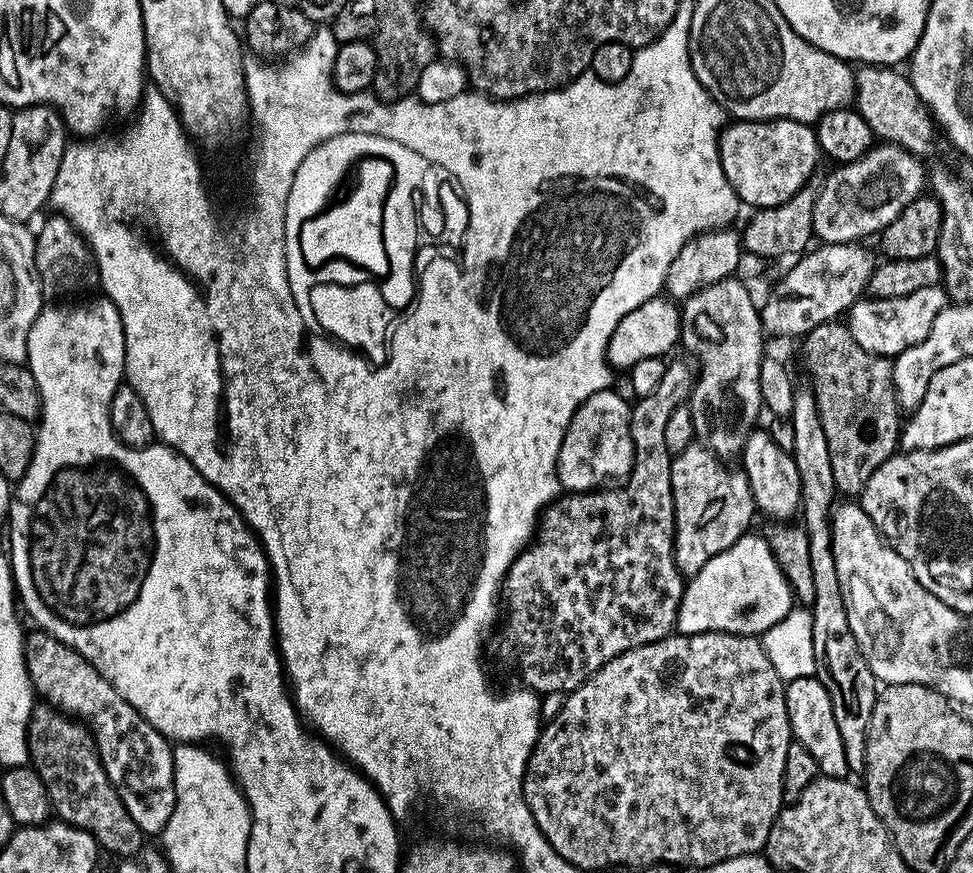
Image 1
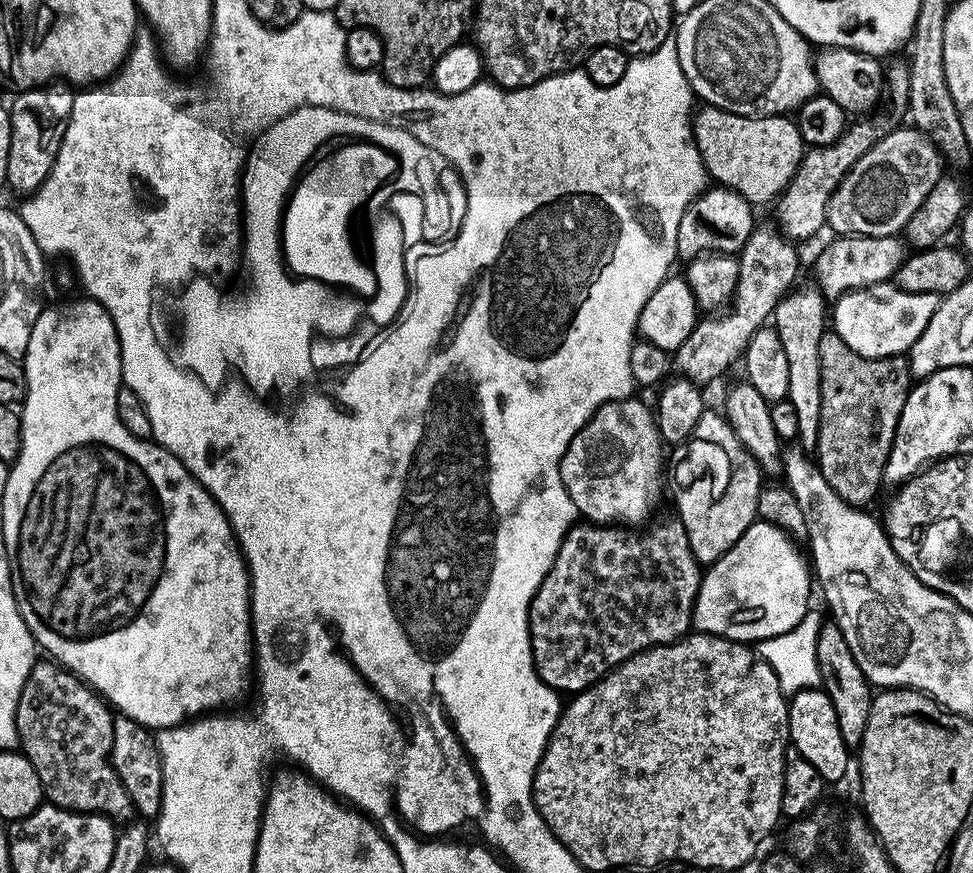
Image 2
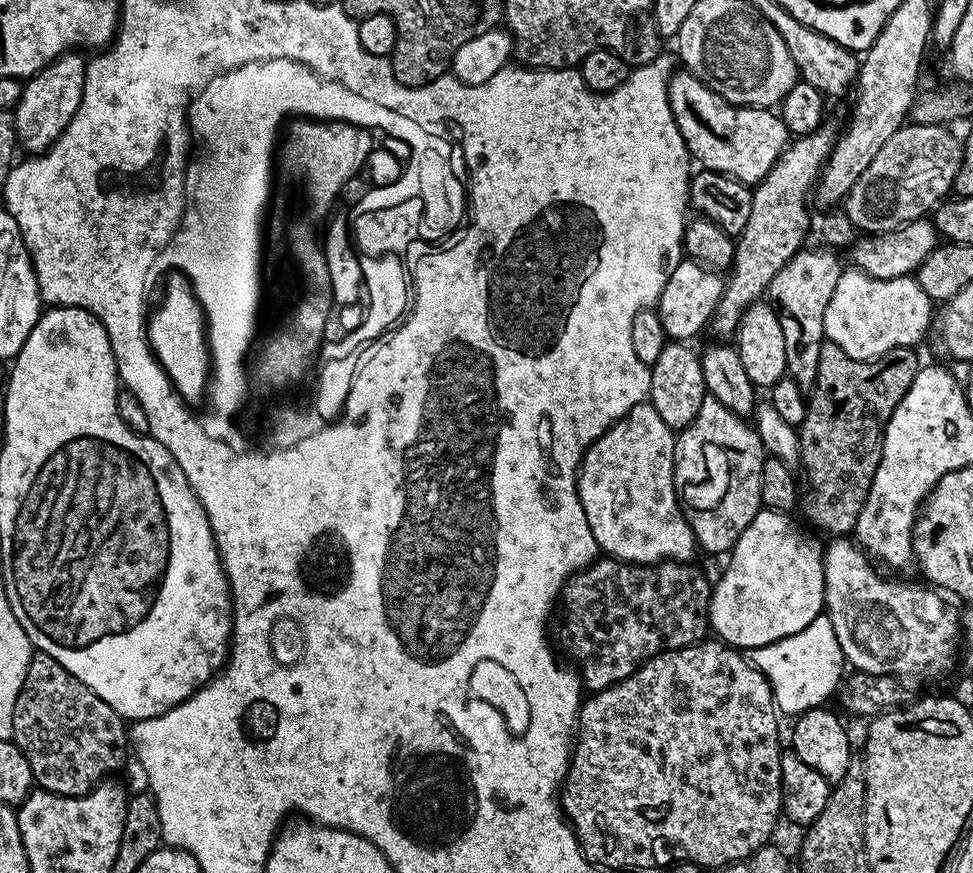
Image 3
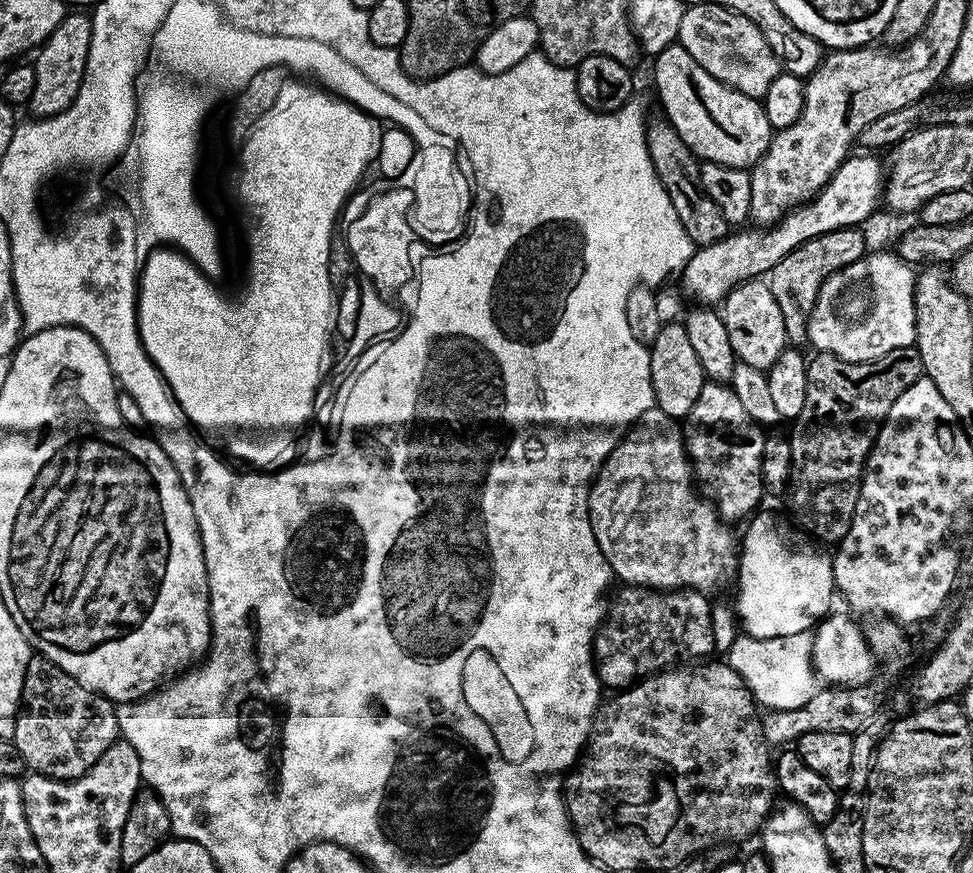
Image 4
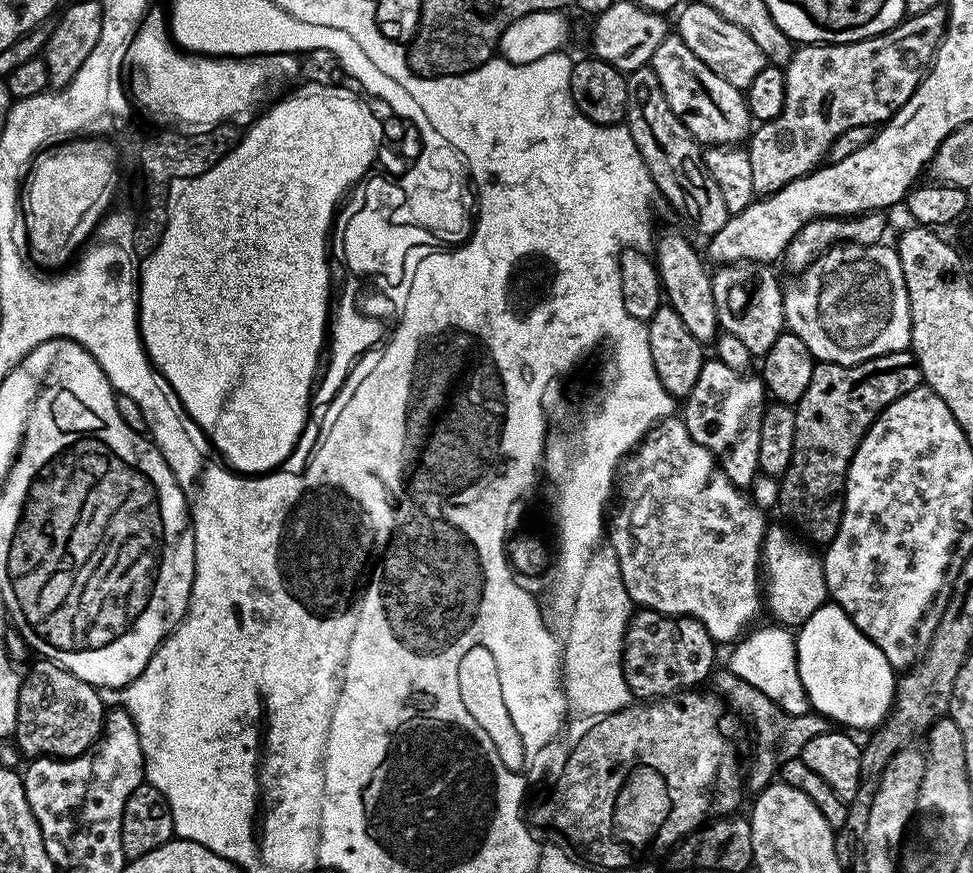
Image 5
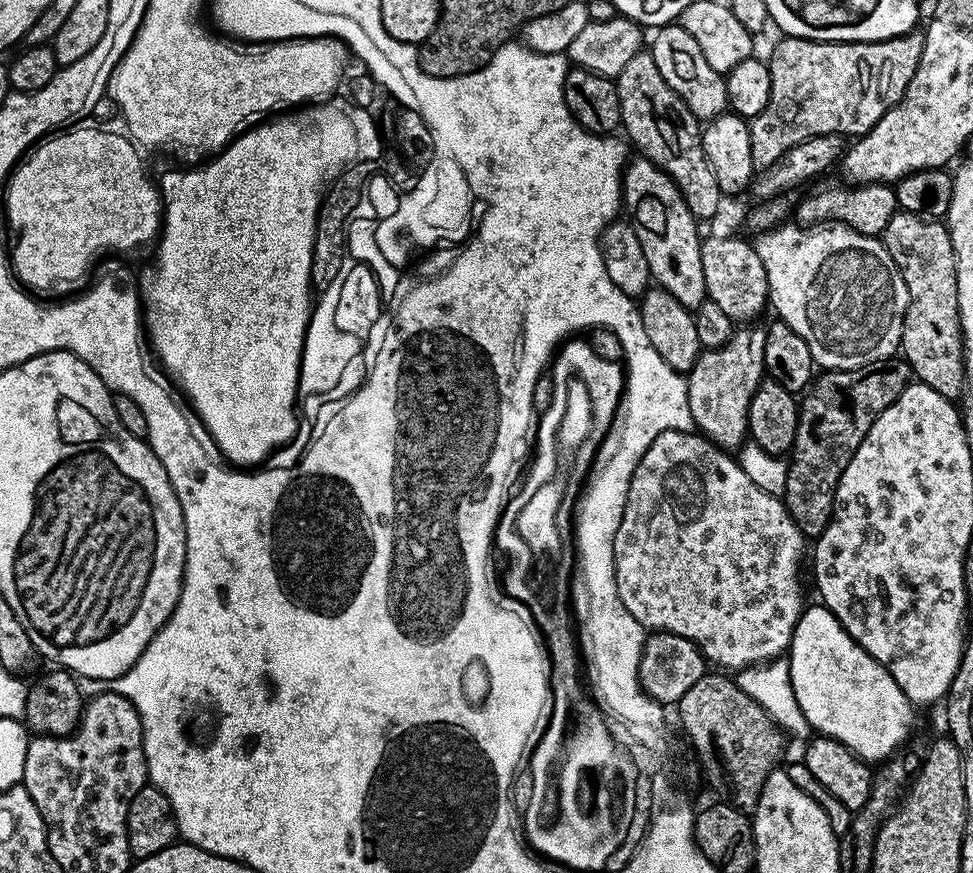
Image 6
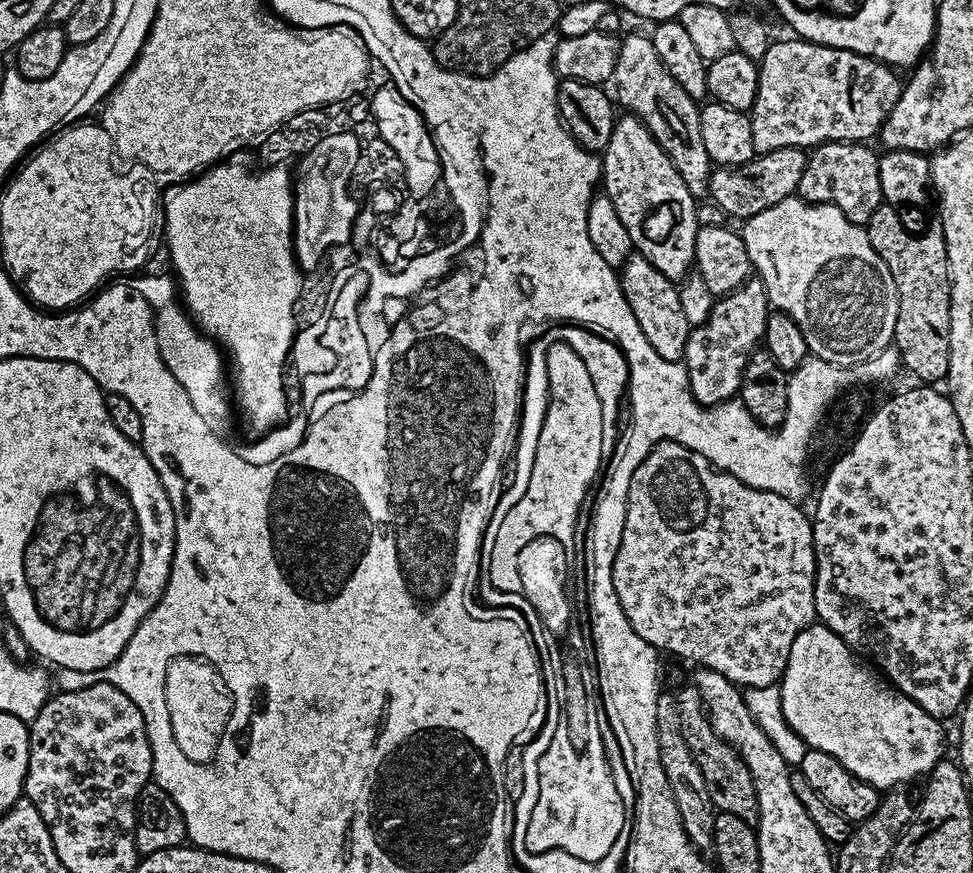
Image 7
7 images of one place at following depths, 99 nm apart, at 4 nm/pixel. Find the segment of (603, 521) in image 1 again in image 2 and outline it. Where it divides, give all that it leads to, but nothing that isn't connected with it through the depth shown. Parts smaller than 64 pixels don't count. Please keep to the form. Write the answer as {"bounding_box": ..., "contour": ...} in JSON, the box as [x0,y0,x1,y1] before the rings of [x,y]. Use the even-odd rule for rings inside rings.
{"bounding_box":[528,227,802,692],"contour":[[[753,227],[746,246],[738,254],[738,286],[732,295],[730,307],[719,314],[708,314],[697,319],[694,330],[690,330],[690,338],[686,338],[686,342],[682,342],[682,346],[675,350],[674,368],[680,371],[677,373],[683,379],[707,386],[711,380],[718,379],[735,360],[737,363],[743,357],[756,332],[769,323],[780,299],[787,296],[797,283],[796,275],[802,272],[802,267],[796,247],[775,227]],[[672,518],[669,524],[647,528],[633,530],[628,526],[577,522],[565,534],[554,566],[546,574],[542,586],[538,586],[528,611],[528,632],[532,636],[536,672],[542,682],[557,692],[582,692],[634,654],[658,644],[675,644],[681,636],[689,635],[702,566],[690,550],[680,519]]]}

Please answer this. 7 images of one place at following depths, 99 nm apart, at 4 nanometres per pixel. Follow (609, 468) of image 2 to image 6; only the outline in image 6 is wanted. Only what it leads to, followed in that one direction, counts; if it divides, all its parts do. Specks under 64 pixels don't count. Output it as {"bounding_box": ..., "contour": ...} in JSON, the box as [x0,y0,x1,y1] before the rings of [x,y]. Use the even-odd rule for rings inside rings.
{"bounding_box":[614,430,806,670],"contour":[[[670,430],[658,434],[654,442],[642,454],[628,487],[628,501],[622,514],[622,522],[618,526],[618,534],[614,538],[614,562],[616,563],[616,585],[618,598],[622,598],[622,606],[634,614],[634,618],[646,630],[652,632],[669,632],[682,638],[690,638],[698,647],[705,661],[721,664],[724,670],[749,668],[751,664],[762,664],[783,657],[792,647],[792,635],[796,623],[800,621],[800,613],[806,607],[804,592],[800,589],[800,559],[805,559],[804,543],[806,537],[794,518],[788,513],[780,496],[771,496],[762,486],[755,484],[740,465],[739,459],[732,460],[727,451],[716,447],[711,440],[705,440],[695,431],[679,432]]]}

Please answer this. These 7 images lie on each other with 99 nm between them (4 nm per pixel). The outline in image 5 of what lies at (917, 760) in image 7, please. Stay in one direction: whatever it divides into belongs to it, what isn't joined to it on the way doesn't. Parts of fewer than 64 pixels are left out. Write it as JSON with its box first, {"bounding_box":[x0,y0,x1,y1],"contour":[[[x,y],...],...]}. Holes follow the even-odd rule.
{"bounding_box":[796,602,898,730],"contour":[[[826,602],[810,614],[804,623],[799,625],[796,637],[796,665],[798,674],[802,678],[804,693],[808,696],[811,711],[828,717],[833,725],[843,726],[845,729],[868,728],[875,730],[883,724],[892,711],[892,700],[896,696],[896,681],[898,679],[897,669],[892,663],[854,626],[854,622],[835,602]]]}

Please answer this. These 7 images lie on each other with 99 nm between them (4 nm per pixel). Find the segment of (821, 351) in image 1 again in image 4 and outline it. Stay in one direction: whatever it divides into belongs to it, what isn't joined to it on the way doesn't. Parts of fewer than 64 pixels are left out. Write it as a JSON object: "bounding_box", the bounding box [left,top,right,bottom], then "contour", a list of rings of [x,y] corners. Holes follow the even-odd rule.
{"bounding_box":[786,346,924,546],"contour":[[[915,346],[890,350],[890,354],[866,362],[850,362],[829,352],[816,352],[813,357],[808,360],[806,370],[806,402],[802,405],[802,414],[798,414],[791,425],[792,479],[788,481],[786,497],[788,508],[797,520],[795,523],[804,532],[817,541],[825,540],[829,546],[835,546],[850,530],[850,522],[856,513],[864,463],[876,446],[876,436],[890,414],[890,406],[894,406],[894,402],[898,402],[898,398],[902,398],[902,394],[906,394],[914,382],[922,379],[924,367],[922,354]]]}

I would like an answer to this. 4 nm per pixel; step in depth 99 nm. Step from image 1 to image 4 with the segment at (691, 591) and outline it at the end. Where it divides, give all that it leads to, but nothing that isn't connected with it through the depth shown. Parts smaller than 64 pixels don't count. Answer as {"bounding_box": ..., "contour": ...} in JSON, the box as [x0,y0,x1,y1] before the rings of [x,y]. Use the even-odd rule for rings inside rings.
{"bounding_box":[736,516,834,640],"contour":[[[776,516],[751,517],[752,525],[744,536],[744,553],[739,553],[740,581],[736,584],[736,616],[745,633],[755,640],[769,640],[779,636],[789,636],[807,632],[821,618],[829,615],[832,604],[834,581],[832,579],[832,556],[823,556],[817,545],[803,531],[795,527],[787,528]]]}

